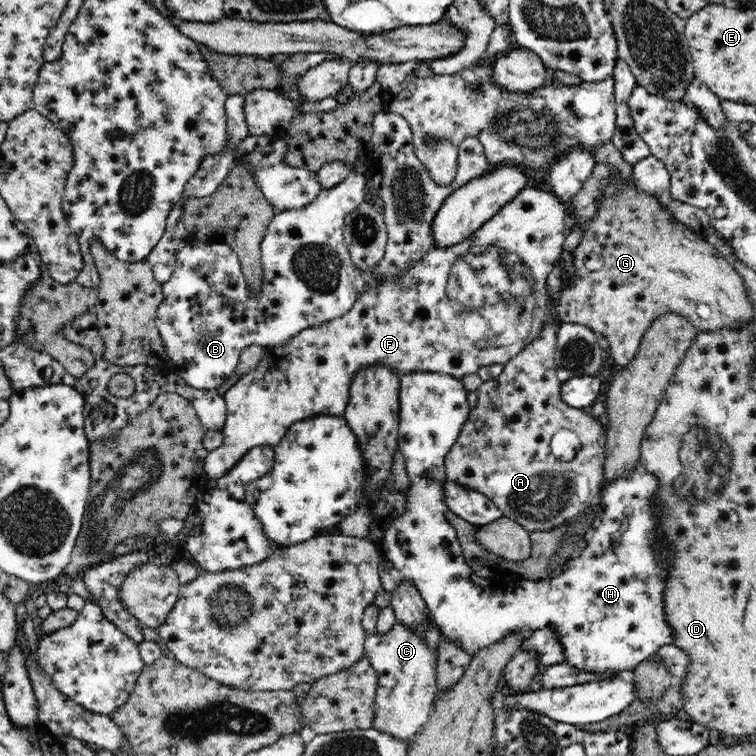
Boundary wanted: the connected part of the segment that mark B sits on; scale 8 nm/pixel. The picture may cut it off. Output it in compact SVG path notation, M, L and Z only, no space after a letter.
M354 166L350 167L348 176L342 181L333 186L331 189L323 189L320 195L310 202L310 204L303 205L302 208L286 209L284 212L275 213L274 217L268 225L266 234L261 241L261 259L262 259L262 284L258 289L248 288L244 280L243 270L239 259L233 248L229 244L224 243L206 243L204 241L195 240L187 244L182 250L178 251L176 256L176 266L170 280L162 284L164 300L158 305L157 315L155 318L156 326L164 347L166 347L167 363L169 368L178 373L179 378L182 378L184 383L188 383L190 387L198 389L217 389L232 376L239 363L239 356L242 350L250 344L260 345L263 347L288 343L290 338L294 338L302 328L308 328L310 324L324 324L328 320L334 320L344 316L352 306L355 300L358 300L359 293L362 292L366 285L365 274L353 263L351 259L349 248L345 243L343 237L344 218L347 213L354 212L358 208L366 196L366 185L368 184L368 175L366 170L362 171L360 168Z

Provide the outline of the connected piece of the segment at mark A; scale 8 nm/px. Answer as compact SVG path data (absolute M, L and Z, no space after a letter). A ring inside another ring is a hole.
M561 258L555 262L554 268L550 270L550 274L546 276L546 298L550 299L550 312L547 313L546 320L544 320L544 326L539 328L539 331L530 339L530 341L524 346L524 348L510 359L504 366L502 372L493 380L484 381L477 390L478 403L472 408L469 418L466 419L466 423L458 436L458 440L453 444L453 447L448 451L448 456L445 460L445 472L446 477L458 485L469 488L476 492L486 495L490 498L494 504L502 511L504 517L515 520L518 524L521 524L523 528L530 534L537 531L552 531L557 529L561 524L567 524L573 520L579 513L584 513L590 504L601 502L602 476L603 476L603 462L606 459L606 451L604 451L603 445L606 444L606 436L604 436L602 424L594 419L587 411L582 409L574 409L565 404L561 398L561 384L563 383L556 376L554 356L557 347L557 330L560 327L560 320L556 311L556 306L560 298L563 288L566 286L564 278L565 265L561 264ZM560 429L568 429L576 433L581 441L581 448L577 452L576 457L571 462L561 462L552 455L550 451L550 442L554 434Z

